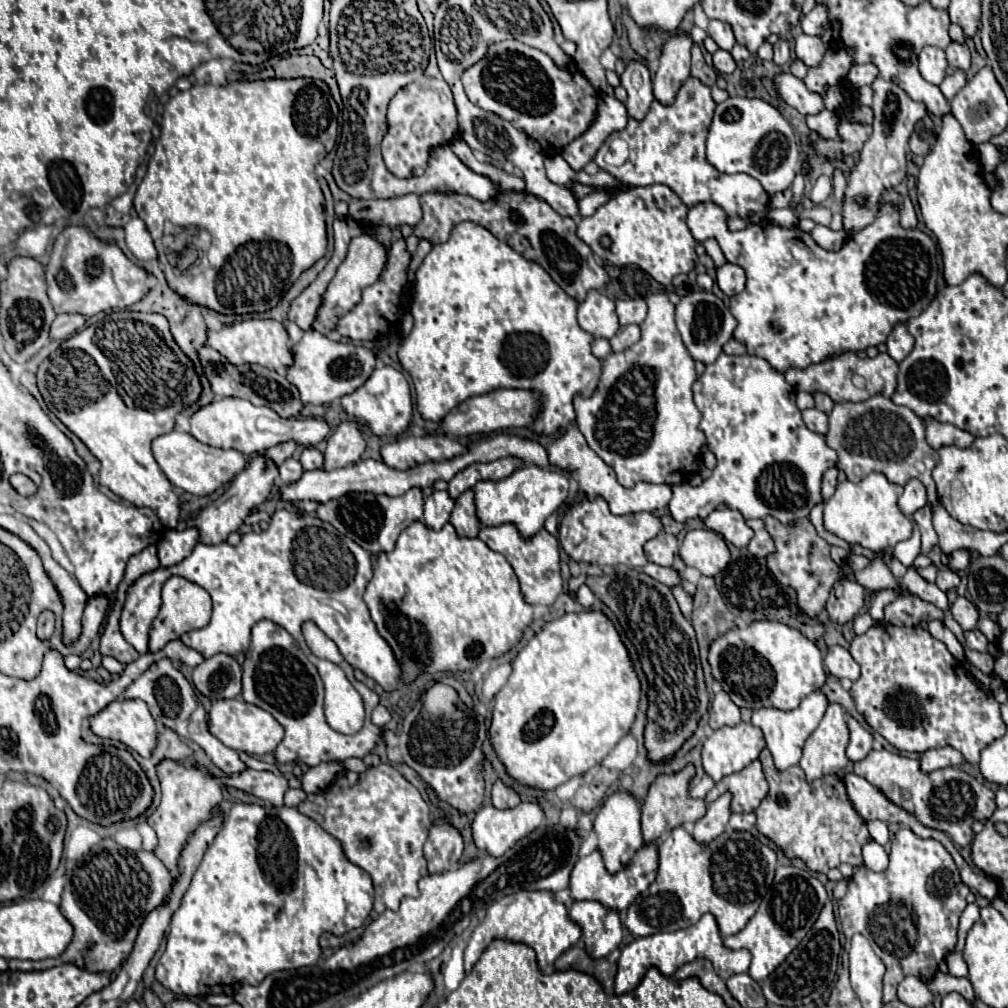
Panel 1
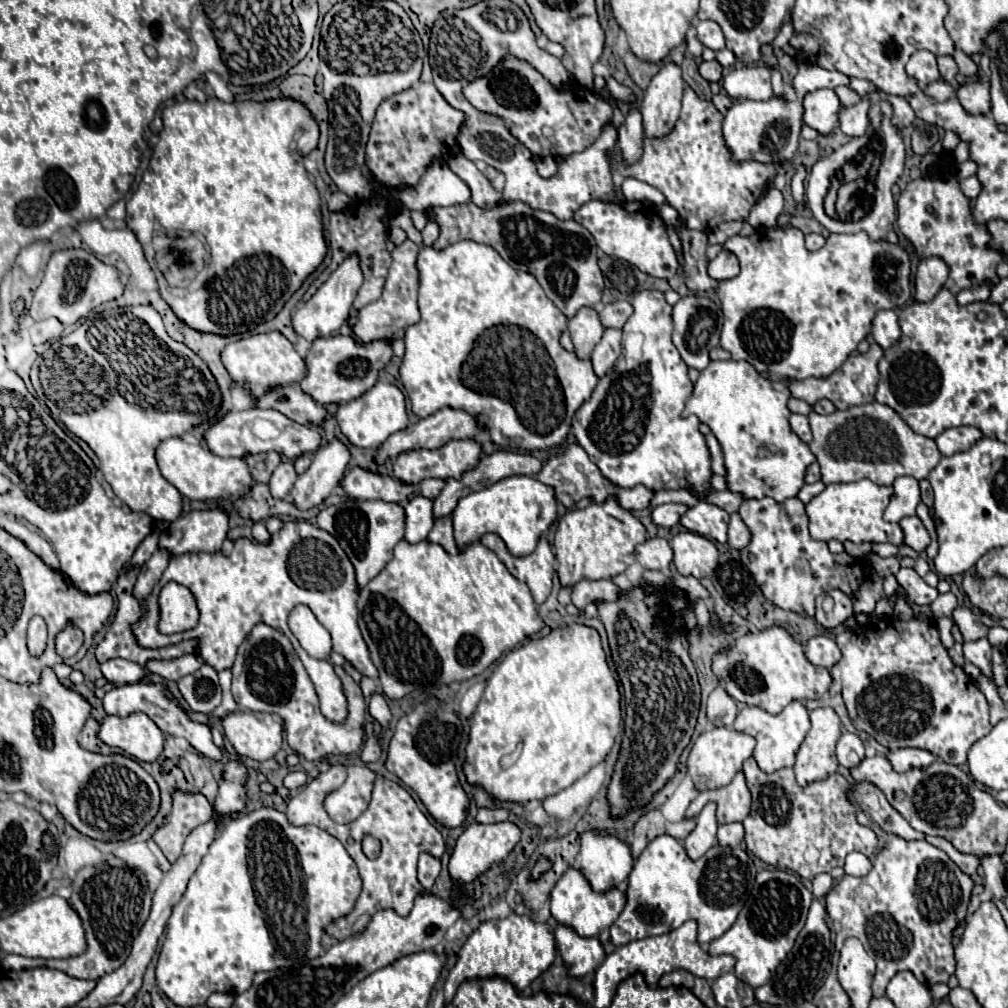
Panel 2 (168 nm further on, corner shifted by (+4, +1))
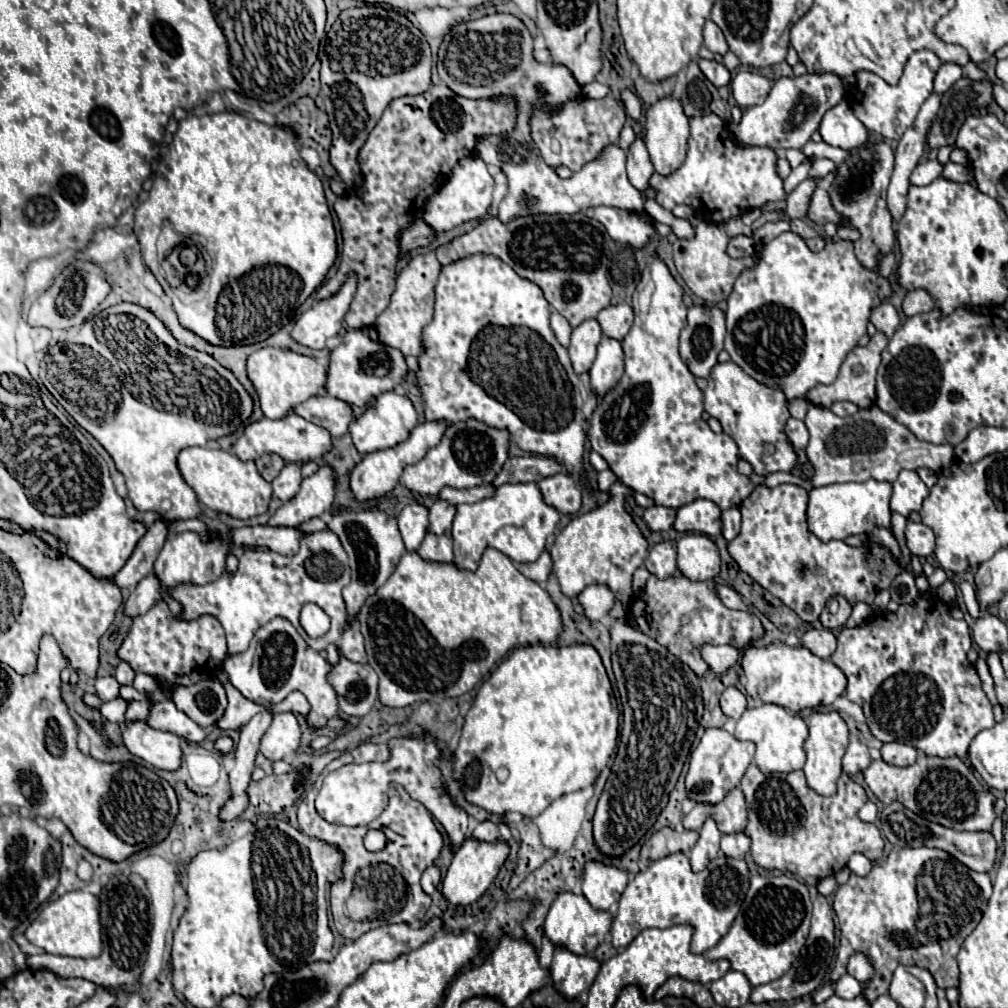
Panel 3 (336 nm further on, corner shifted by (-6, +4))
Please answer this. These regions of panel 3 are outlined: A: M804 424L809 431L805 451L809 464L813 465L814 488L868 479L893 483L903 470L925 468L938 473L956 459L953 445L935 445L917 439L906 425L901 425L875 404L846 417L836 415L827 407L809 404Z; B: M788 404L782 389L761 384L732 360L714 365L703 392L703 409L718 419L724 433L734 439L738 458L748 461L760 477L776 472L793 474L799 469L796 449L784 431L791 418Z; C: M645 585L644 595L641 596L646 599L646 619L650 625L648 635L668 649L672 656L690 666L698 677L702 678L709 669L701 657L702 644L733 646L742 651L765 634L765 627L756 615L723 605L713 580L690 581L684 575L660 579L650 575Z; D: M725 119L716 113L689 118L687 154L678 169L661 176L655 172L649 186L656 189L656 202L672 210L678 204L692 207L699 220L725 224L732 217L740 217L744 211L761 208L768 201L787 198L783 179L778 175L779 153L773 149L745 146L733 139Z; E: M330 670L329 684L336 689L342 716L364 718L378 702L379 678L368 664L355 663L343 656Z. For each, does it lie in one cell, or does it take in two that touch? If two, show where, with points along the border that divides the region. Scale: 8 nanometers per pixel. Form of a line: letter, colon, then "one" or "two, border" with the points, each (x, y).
A: one
B: one
C: one
D: one
E: one

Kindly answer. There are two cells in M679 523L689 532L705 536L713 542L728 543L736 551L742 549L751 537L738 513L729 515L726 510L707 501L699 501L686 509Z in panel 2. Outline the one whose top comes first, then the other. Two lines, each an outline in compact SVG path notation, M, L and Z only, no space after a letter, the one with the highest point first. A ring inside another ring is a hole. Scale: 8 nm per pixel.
M699 501L686 509L679 523L689 532L724 544L727 543L727 521L730 521L730 515L726 510L707 501Z
M738 513L730 514L730 521L727 521L727 543L736 551L743 548L743 545L750 541L750 531L747 531Z

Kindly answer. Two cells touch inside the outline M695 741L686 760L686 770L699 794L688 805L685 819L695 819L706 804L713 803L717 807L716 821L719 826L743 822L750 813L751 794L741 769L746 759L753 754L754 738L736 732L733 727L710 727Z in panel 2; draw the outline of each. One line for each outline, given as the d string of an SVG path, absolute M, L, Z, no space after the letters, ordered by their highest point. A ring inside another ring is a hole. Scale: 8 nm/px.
M710 727L695 740L686 760L687 776L698 791L714 790L730 784L741 772L743 763L753 754L755 740L752 736L736 732L733 727Z
M742 771L738 772L727 786L699 791L695 800L688 805L685 819L695 819L708 803L713 803L717 807L716 821L719 826L743 822L750 813L751 794L746 787Z

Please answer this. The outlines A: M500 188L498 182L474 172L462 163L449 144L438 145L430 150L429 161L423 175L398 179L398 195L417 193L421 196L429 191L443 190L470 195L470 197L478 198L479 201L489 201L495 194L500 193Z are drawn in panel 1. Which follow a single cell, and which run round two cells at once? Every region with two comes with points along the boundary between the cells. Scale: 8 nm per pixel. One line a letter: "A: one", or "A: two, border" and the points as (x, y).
A: one

